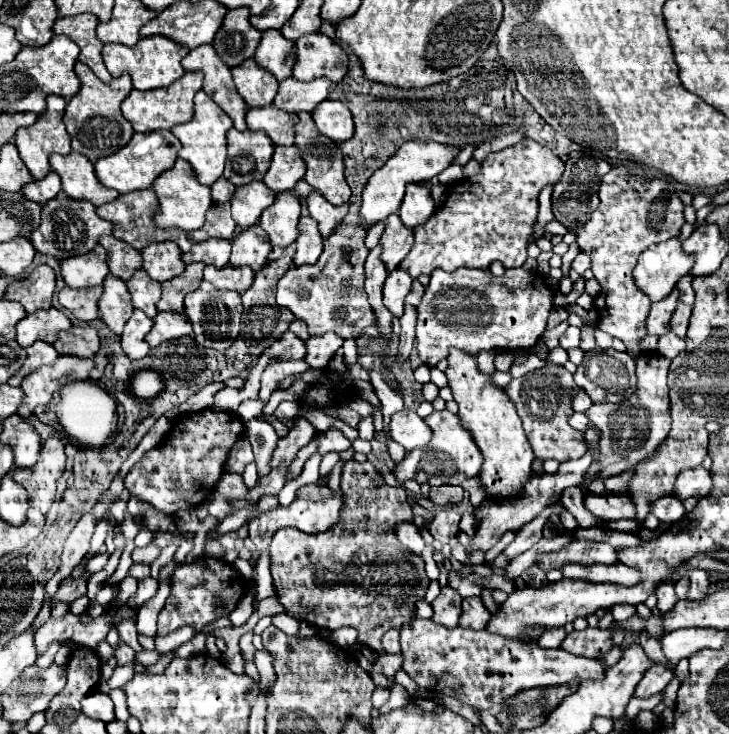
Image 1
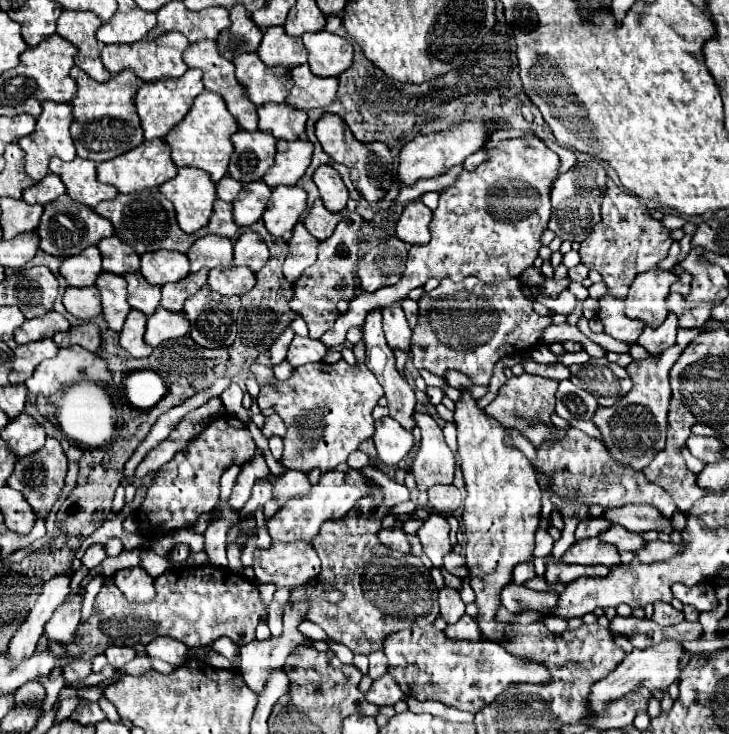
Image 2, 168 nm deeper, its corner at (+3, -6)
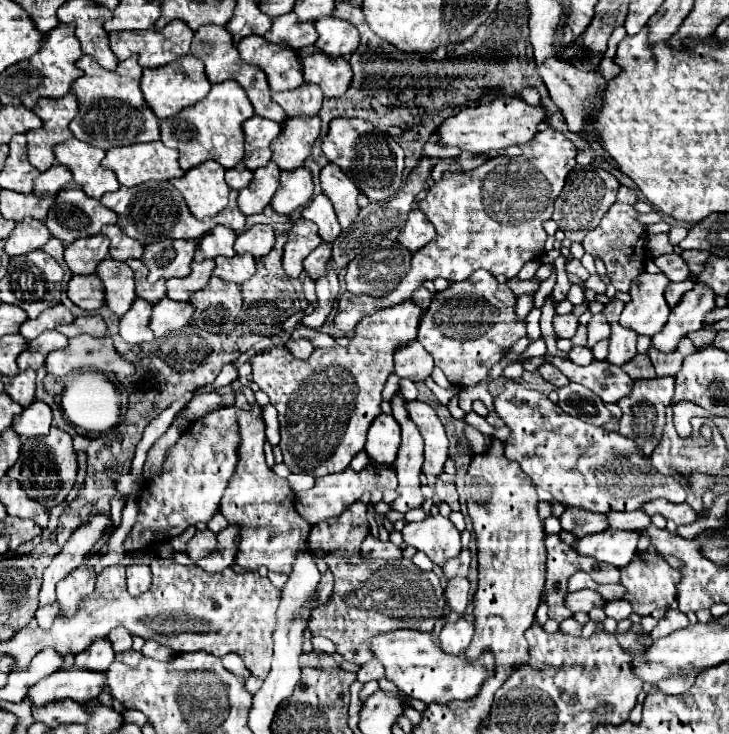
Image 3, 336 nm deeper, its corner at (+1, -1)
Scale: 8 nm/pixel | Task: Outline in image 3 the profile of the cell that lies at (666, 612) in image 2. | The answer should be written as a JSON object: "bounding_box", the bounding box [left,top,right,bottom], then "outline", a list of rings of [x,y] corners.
{"bounding_box":[651,610,689,640],"outline":[[[667,610],[667,614],[659,620],[659,624],[655,626],[655,630],[651,632],[651,638],[657,640],[657,638],[663,638],[663,636],[669,636],[671,632],[679,630],[679,628],[685,628],[689,622],[687,622],[687,616],[681,614],[679,610]]]}

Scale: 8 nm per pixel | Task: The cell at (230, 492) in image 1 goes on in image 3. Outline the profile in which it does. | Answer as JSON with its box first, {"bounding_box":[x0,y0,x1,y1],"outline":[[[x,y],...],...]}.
{"bounding_box":[221,402,311,574],"outline":[[[253,402],[251,410],[239,410],[237,426],[241,436],[237,448],[239,462],[221,498],[221,514],[229,524],[239,526],[241,530],[237,564],[247,572],[255,572],[259,566],[267,566],[271,572],[289,574],[289,566],[293,566],[293,552],[297,552],[297,546],[301,546],[301,542],[305,542],[305,538],[309,536],[311,524],[297,514],[295,494],[289,488],[287,480],[279,478],[265,464],[263,408],[257,402]]]}

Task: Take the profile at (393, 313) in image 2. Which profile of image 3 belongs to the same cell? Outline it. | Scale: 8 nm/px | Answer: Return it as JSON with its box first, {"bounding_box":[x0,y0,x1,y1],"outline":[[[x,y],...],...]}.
{"bounding_box":[395,342,433,382],"outline":[[[419,342],[413,346],[405,346],[405,350],[397,350],[395,354],[395,374],[399,378],[407,378],[411,382],[425,382],[431,376],[433,358]]]}

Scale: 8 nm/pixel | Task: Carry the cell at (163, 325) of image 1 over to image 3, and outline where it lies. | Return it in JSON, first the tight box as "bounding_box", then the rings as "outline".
{"bounding_box":[149,298,193,338],"outline":[[[161,298],[153,306],[153,318],[149,328],[153,330],[155,338],[161,338],[171,330],[181,330],[183,326],[191,324],[191,316],[193,316],[191,302],[175,302],[171,298]]]}

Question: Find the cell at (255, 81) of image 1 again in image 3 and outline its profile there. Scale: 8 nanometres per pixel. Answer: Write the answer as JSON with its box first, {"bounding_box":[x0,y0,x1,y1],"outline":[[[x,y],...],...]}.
{"bounding_box":[237,36,303,92],"outline":[[[245,36],[237,42],[237,50],[245,62],[257,64],[265,70],[273,92],[293,90],[303,84],[301,60],[295,50],[285,44],[267,42],[263,36]]]}

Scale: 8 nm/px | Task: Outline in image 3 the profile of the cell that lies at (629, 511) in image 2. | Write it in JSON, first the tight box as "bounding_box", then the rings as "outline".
{"bounding_box":[643,500,697,524],"outline":[[[651,500],[643,506],[643,510],[649,514],[649,516],[655,516],[655,514],[661,514],[665,516],[667,520],[673,520],[675,524],[691,524],[697,520],[697,512],[687,504],[687,502],[681,502],[681,504],[673,504],[669,500]]]}

